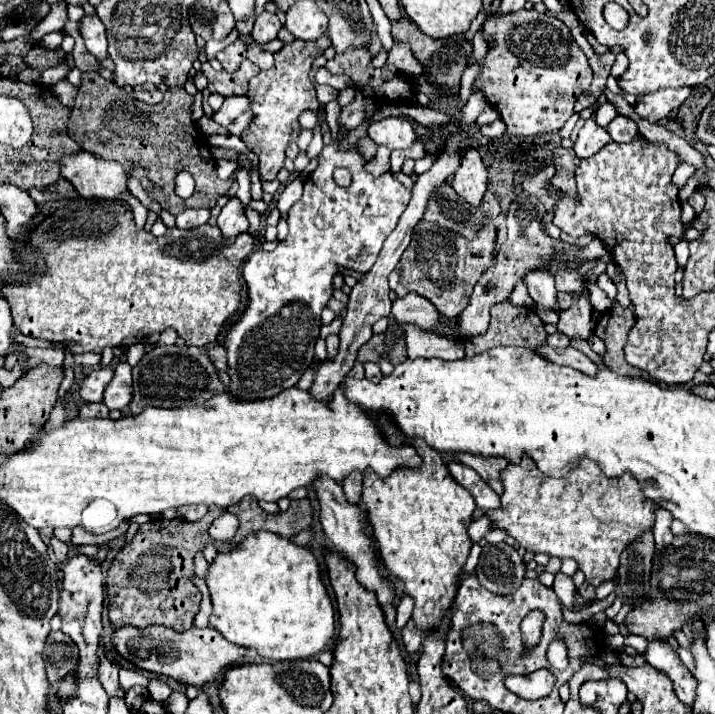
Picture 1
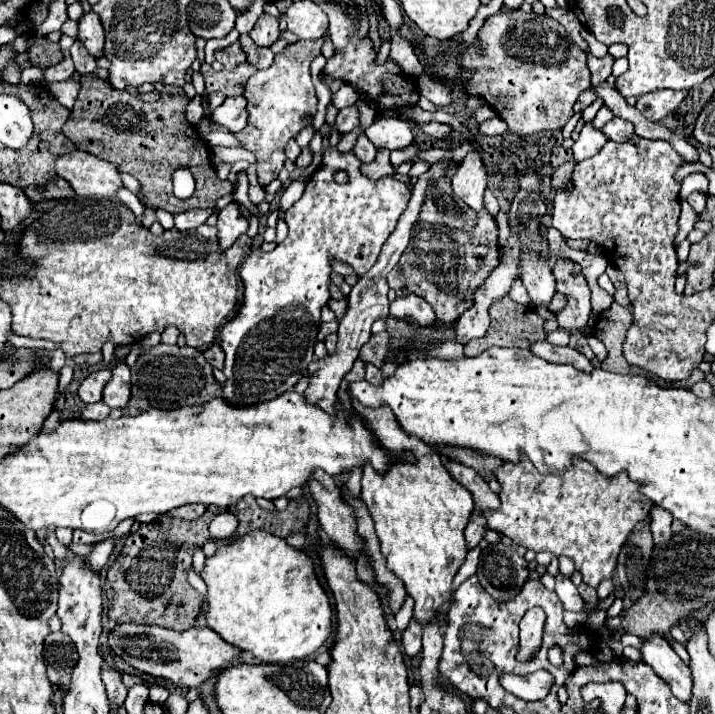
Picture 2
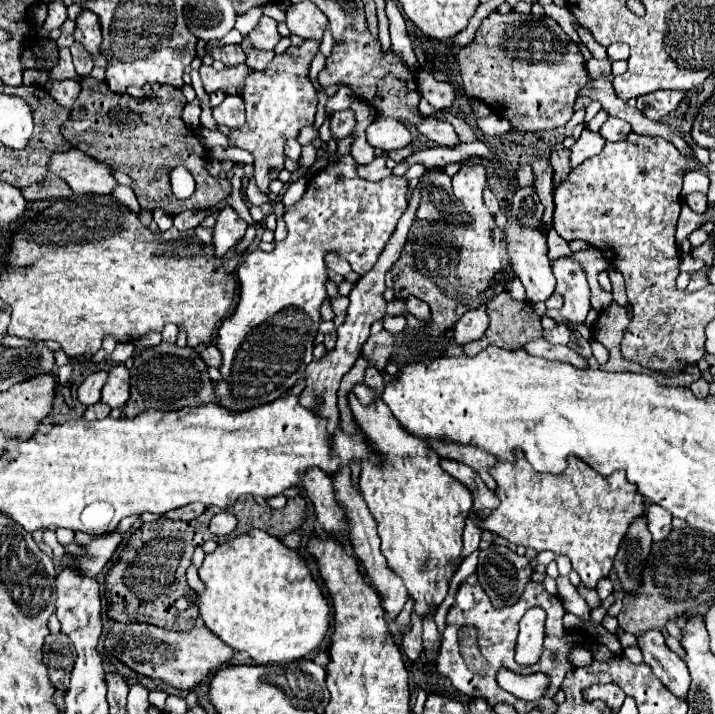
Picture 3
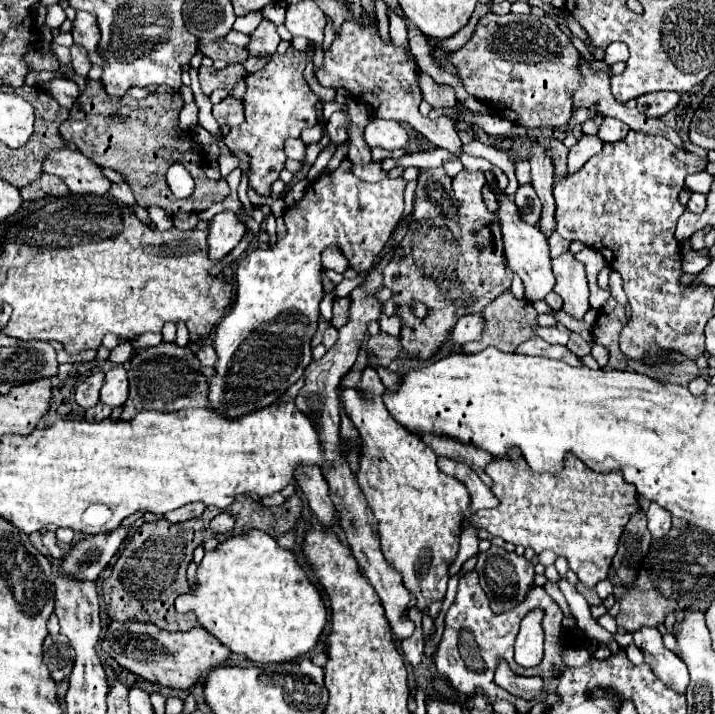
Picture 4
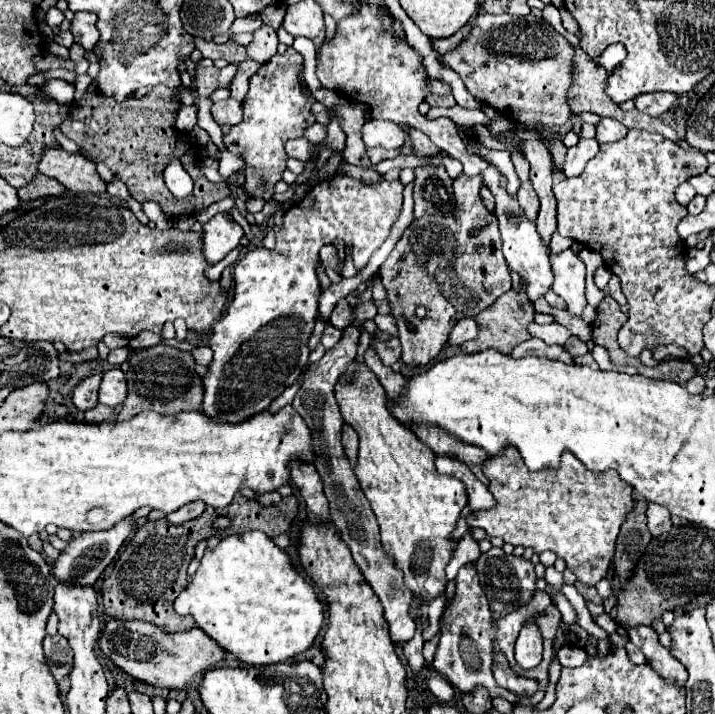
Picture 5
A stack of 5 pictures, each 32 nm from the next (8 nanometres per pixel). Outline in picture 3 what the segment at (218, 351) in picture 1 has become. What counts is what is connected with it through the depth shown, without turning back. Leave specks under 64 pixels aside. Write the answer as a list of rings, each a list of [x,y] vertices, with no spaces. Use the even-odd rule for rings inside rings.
[[[208,344],[200,350],[200,358],[204,358],[204,364],[206,366],[214,366],[218,368],[220,366],[220,354],[218,354],[218,348],[214,344]]]

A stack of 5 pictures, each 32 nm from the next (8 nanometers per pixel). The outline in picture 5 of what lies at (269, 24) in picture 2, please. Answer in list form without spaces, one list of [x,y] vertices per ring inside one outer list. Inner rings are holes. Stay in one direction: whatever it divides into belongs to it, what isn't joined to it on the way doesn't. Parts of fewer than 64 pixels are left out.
[[[264,24],[254,32],[254,40],[246,46],[246,52],[248,52],[250,60],[264,64],[276,54],[276,46],[278,46],[276,30],[272,30]]]

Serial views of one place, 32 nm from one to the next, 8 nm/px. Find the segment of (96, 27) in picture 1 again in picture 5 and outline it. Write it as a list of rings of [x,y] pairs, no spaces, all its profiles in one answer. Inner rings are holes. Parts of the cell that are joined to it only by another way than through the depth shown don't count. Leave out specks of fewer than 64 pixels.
[[[76,12],[74,20],[70,24],[70,32],[74,36],[74,42],[80,44],[84,50],[92,50],[96,40],[100,38],[96,28],[98,16],[94,12]]]

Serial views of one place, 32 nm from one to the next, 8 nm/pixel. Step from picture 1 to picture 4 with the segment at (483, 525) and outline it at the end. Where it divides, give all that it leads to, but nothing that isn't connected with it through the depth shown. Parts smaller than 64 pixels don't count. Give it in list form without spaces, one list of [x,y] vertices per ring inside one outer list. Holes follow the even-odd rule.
[[[466,522],[466,530],[460,536],[460,550],[458,556],[454,560],[454,564],[450,564],[450,576],[456,576],[462,568],[462,564],[470,558],[474,558],[478,554],[478,538],[476,538],[476,528],[472,524]]]

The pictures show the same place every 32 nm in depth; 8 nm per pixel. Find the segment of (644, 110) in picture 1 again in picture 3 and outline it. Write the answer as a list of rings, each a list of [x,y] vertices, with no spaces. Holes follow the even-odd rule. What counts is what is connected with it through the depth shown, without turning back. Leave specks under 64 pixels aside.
[[[652,92],[648,96],[640,96],[636,108],[652,120],[660,120],[668,112],[672,112],[682,98],[684,98],[682,92]]]

